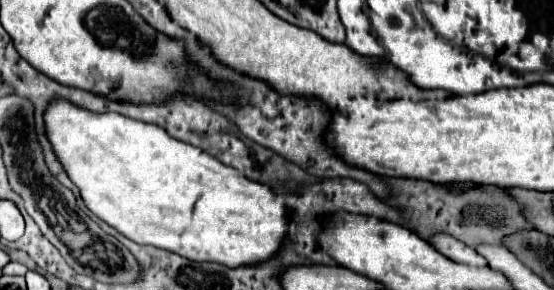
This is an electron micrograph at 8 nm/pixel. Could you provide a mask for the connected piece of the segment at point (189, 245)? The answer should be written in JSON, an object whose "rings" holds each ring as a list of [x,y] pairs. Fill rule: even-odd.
{"rings":[[[53,98],[47,108],[45,108],[45,136],[47,140],[51,142],[51,148],[57,156],[57,160],[61,162],[63,170],[67,172],[67,176],[71,178],[71,182],[79,188],[79,196],[81,200],[85,202],[85,206],[97,216],[101,218],[103,222],[107,222],[109,226],[113,226],[117,232],[121,232],[123,236],[127,236],[129,240],[137,242],[137,244],[151,244],[151,246],[157,246],[157,248],[163,248],[163,250],[169,250],[169,252],[175,252],[183,258],[189,258],[189,260],[195,260],[195,262],[219,262],[219,264],[225,264],[229,268],[235,268],[235,266],[241,266],[241,264],[255,264],[255,262],[261,262],[261,260],[267,260],[269,256],[273,256],[275,252],[273,250],[279,250],[281,246],[281,240],[283,236],[289,232],[289,222],[285,218],[285,202],[277,196],[273,196],[273,192],[259,184],[259,182],[253,182],[253,180],[247,180],[243,174],[239,174],[237,170],[221,164],[219,160],[211,158],[209,154],[203,154],[199,148],[191,146],[191,144],[185,144],[185,142],[179,142],[175,138],[171,138],[161,126],[155,126],[155,124],[147,124],[147,122],[141,122],[141,120],[133,120],[133,118],[127,118],[123,114],[117,114],[117,112],[103,112],[103,114],[97,114],[97,112],[91,112],[91,110],[85,110],[81,106],[75,106],[73,102],[69,100],[63,100],[63,98]]]}

